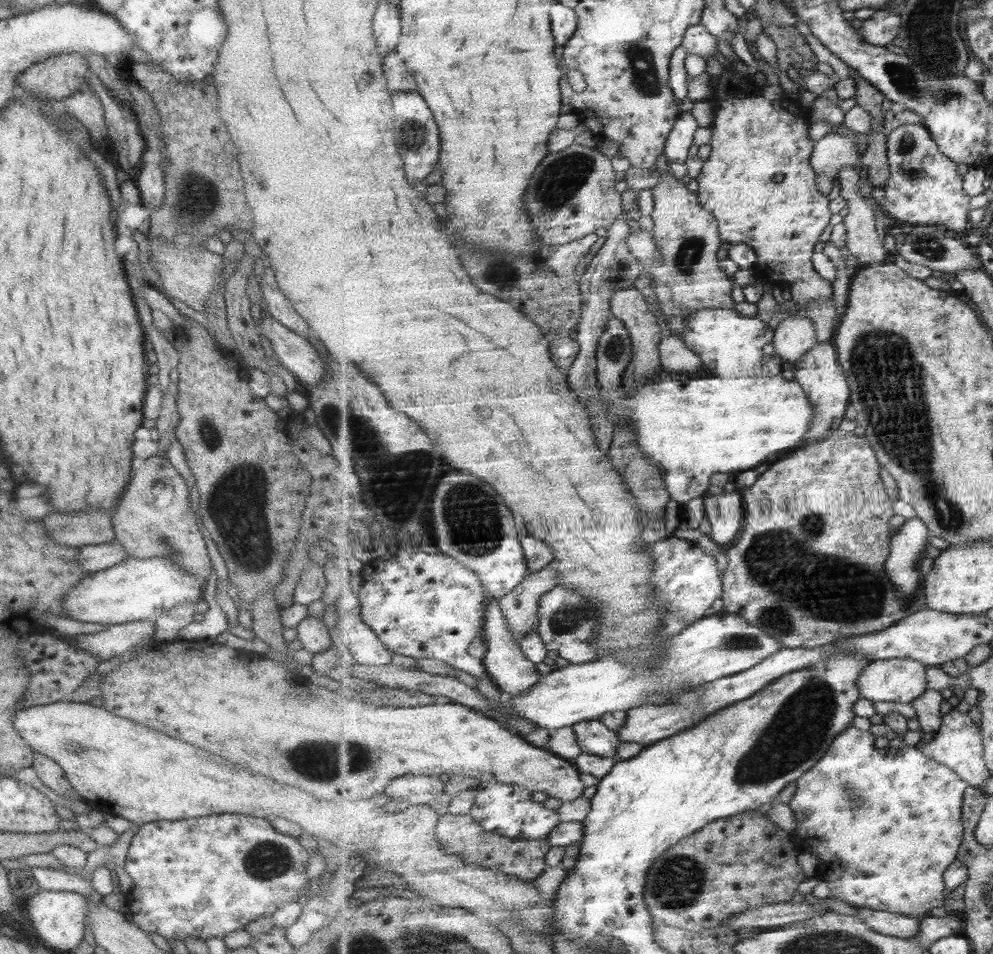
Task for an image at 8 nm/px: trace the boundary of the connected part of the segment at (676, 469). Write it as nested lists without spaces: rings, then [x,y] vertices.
[[[665,368],[653,375],[657,375],[655,381],[641,387],[615,389],[604,395],[609,400],[607,406],[615,424],[619,420],[631,422],[643,454],[651,458],[653,464],[659,464],[667,490],[680,504],[704,498],[716,473],[736,476],[757,468],[777,452],[791,453],[803,447],[811,432],[811,423],[815,422],[815,404],[811,404],[806,390],[797,380],[789,380],[782,374],[729,379],[707,374],[687,382],[675,380],[673,373]]]

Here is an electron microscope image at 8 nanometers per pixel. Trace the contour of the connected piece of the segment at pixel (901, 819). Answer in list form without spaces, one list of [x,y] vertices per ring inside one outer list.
[[[853,725],[841,733],[828,750],[827,755],[823,756],[810,771],[796,781],[797,789],[789,802],[799,825],[797,832],[794,833],[795,843],[801,852],[809,852],[819,858],[817,875],[821,881],[828,883],[831,895],[840,898],[845,903],[853,904],[853,906],[907,915],[917,918],[917,920],[926,919],[929,910],[946,905],[947,890],[944,876],[951,864],[958,860],[958,852],[964,841],[965,828],[962,809],[969,783],[963,780],[963,777],[959,776],[954,769],[949,768],[946,764],[941,764],[933,757],[926,756],[923,749],[917,746],[912,748],[903,746],[899,749],[888,746],[879,749],[875,746],[877,737],[870,729],[860,730]]]

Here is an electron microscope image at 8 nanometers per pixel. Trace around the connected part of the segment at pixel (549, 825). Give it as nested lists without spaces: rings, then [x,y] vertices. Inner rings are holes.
[[[490,782],[478,788],[477,802],[470,816],[487,832],[517,840],[547,839],[551,830],[561,823],[556,810],[543,806],[543,802],[533,800],[532,790],[516,784]]]

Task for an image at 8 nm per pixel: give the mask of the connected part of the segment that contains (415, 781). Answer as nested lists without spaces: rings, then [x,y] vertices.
[[[413,773],[393,779],[386,788],[384,799],[406,800],[410,805],[432,805],[445,794],[445,784],[438,775],[415,776]]]

